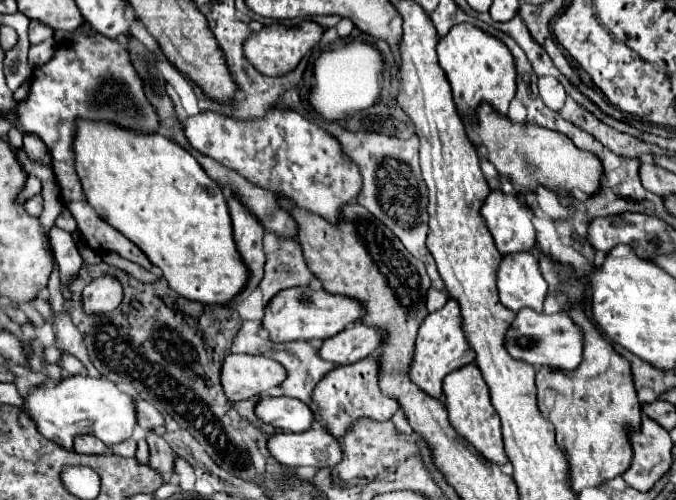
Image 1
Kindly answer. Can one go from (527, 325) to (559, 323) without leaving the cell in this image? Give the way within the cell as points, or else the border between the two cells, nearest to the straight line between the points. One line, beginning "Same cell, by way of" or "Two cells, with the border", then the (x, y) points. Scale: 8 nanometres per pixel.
Same cell, by way of (525, 329)

